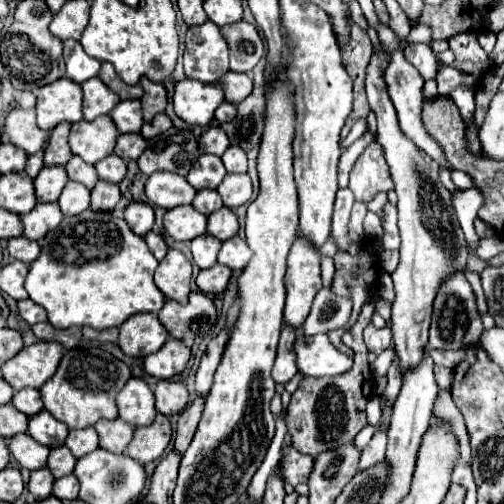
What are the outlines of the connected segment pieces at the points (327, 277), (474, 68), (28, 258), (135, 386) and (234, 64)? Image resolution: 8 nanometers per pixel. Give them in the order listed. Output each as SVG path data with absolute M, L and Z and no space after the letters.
M321 255L321 278L323 287L330 287L335 274L334 261L332 258Z
M472 32L459 33L449 40L449 48L455 58L452 67L480 78L490 68L490 60L480 44L472 40L478 40Z
M20 236L20 238L8 240L8 252L14 260L20 260L24 264L32 264L40 254L40 246L36 242L30 242L28 238Z
M130 378L118 392L116 404L120 418L132 426L150 426L154 422L154 394L150 386L140 378Z
M244 20L222 26L222 36L230 48L230 70L234 72L248 74L264 56L264 42L258 30Z

